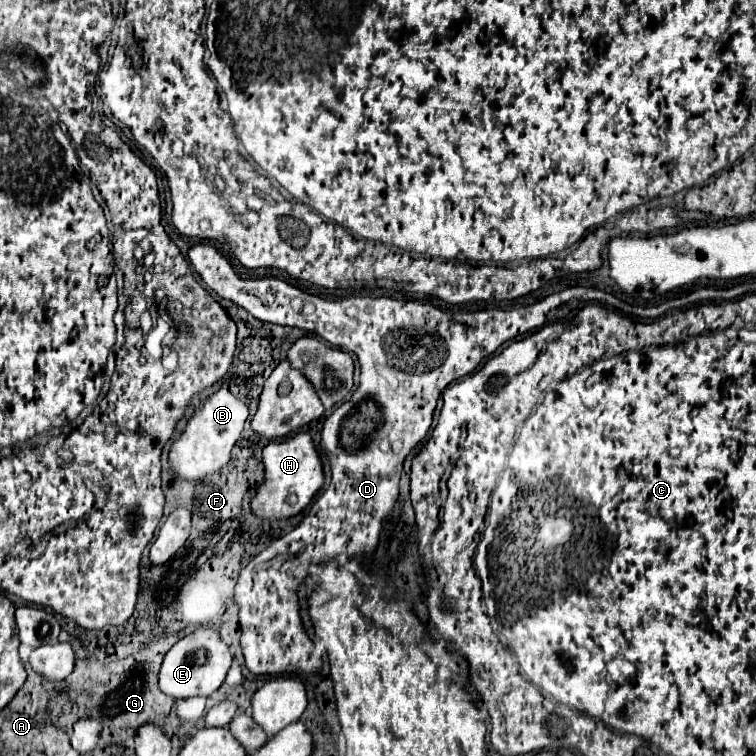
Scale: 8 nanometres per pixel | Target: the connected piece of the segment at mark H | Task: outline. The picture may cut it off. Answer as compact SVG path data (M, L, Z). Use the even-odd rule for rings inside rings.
M298 432L282 442L270 442L262 452L264 468L266 468L266 482L258 488L258 494L252 500L252 510L260 518L290 518L300 514L312 498L318 494L318 490L324 486L324 470L322 470L322 458L312 442L312 436L308 432ZM296 494L296 504L288 502L288 496Z

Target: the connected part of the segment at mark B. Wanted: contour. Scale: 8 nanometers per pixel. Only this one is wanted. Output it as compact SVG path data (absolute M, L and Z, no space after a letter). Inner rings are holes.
M220 388L218 392L210 394L204 400L204 404L198 410L194 410L184 432L172 442L168 454L172 470L188 480L200 480L226 466L230 462L230 450L238 440L246 418L248 418L248 406L240 402L228 388Z

